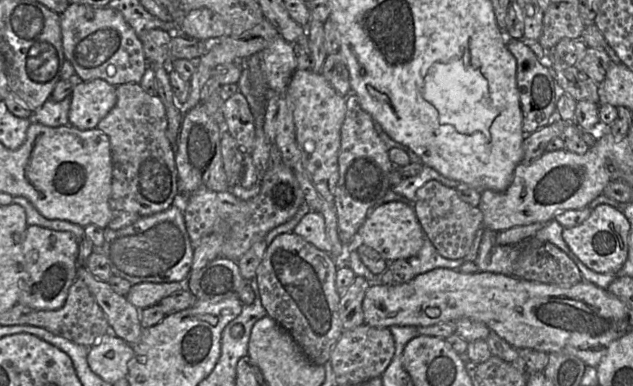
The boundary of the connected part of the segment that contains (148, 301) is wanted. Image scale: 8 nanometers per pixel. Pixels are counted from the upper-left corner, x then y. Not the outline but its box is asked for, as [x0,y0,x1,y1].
[126,281,186,310]

